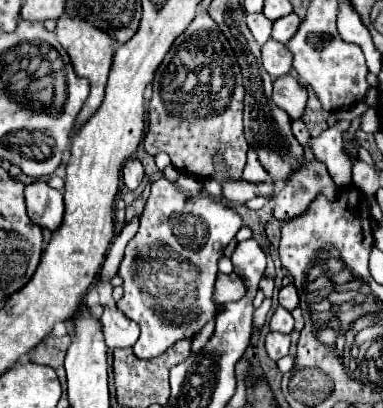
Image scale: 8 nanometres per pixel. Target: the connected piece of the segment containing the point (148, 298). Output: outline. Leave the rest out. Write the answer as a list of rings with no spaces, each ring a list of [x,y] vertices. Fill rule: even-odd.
[[[167,179],[153,181],[151,195],[141,215],[141,227],[137,235],[127,243],[125,257],[117,273],[123,279],[125,291],[123,297],[117,301],[117,309],[123,311],[131,321],[135,321],[141,327],[141,335],[133,345],[133,353],[139,359],[159,357],[177,341],[193,339],[207,321],[215,319],[219,309],[217,301],[213,299],[215,277],[219,273],[217,263],[223,257],[223,249],[227,247],[227,243],[237,235],[241,227],[243,227],[241,217],[229,205],[209,197],[187,197]],[[157,247],[169,247],[173,251],[173,257],[159,257]]]

